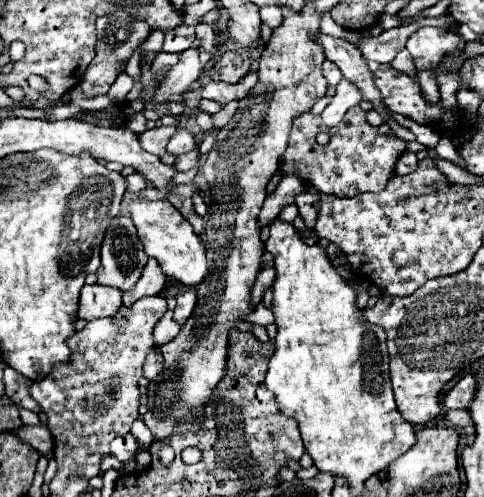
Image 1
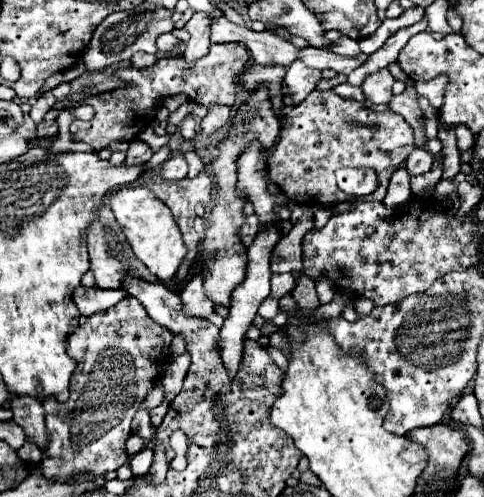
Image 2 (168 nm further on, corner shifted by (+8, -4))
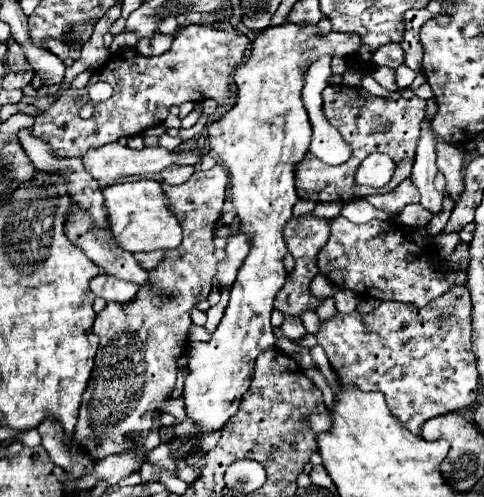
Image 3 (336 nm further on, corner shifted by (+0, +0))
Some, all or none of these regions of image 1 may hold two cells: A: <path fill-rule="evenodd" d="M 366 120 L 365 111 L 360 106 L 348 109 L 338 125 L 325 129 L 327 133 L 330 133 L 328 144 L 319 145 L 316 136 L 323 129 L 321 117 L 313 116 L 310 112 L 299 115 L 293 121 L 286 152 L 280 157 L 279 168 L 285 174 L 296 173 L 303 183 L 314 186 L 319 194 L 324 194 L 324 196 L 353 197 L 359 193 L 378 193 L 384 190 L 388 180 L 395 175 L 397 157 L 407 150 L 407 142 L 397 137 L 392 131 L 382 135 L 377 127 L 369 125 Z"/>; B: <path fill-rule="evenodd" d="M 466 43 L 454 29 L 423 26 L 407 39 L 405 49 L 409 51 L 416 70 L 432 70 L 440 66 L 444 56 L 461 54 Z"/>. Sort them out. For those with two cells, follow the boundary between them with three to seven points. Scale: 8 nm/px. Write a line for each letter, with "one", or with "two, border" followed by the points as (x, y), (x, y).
A: one
B: one

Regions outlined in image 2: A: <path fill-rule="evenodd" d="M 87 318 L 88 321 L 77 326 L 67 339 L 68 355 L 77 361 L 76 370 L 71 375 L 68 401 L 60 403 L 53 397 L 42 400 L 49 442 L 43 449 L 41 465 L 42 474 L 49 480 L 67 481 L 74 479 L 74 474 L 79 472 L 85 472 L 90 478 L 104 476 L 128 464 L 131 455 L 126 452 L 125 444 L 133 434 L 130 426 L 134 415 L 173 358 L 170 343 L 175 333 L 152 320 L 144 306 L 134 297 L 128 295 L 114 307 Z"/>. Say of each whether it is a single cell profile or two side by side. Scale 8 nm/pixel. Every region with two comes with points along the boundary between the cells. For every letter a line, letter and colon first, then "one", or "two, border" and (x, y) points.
A: one

